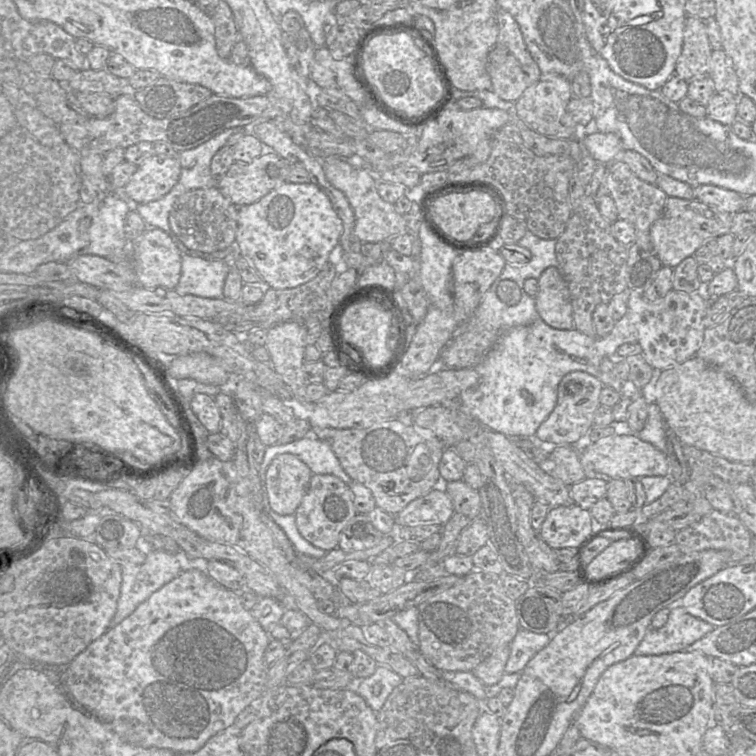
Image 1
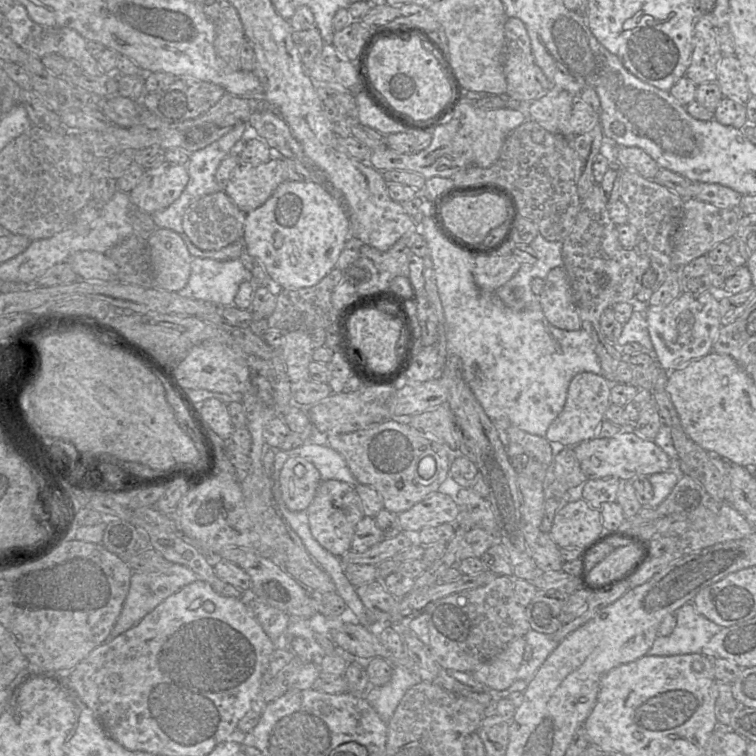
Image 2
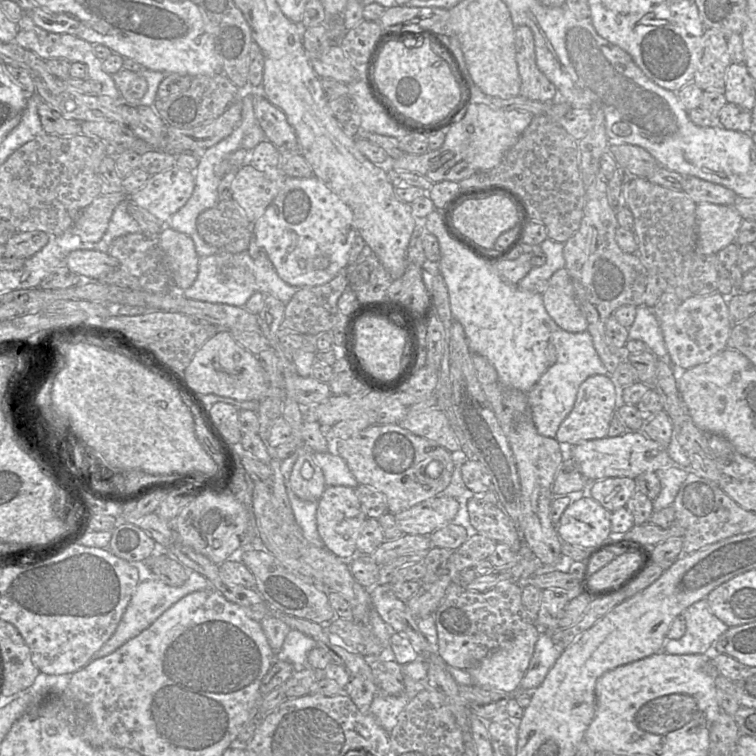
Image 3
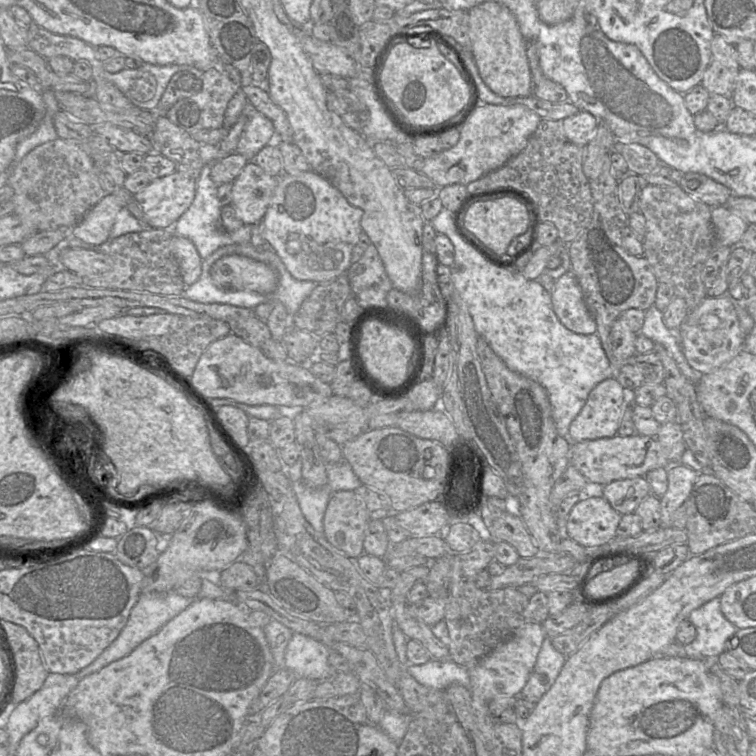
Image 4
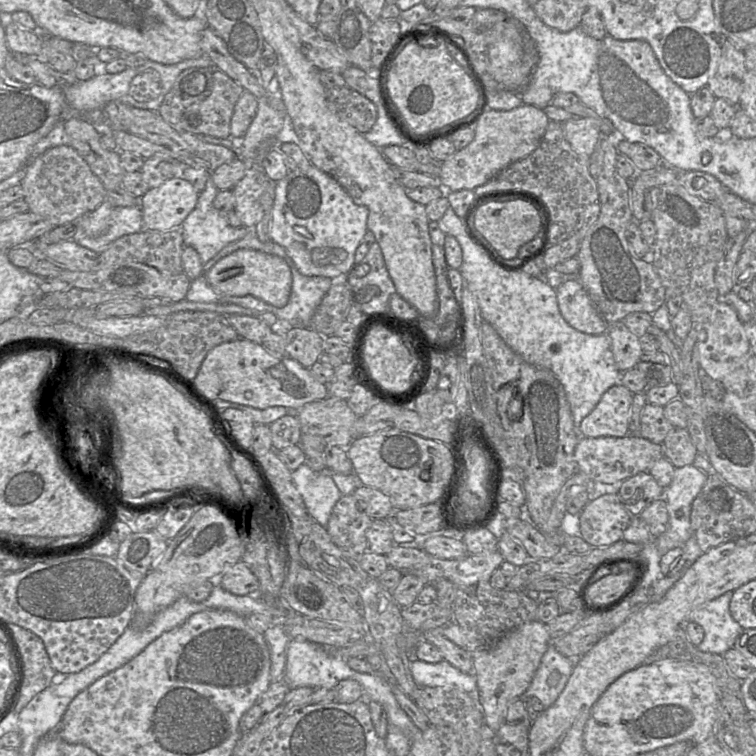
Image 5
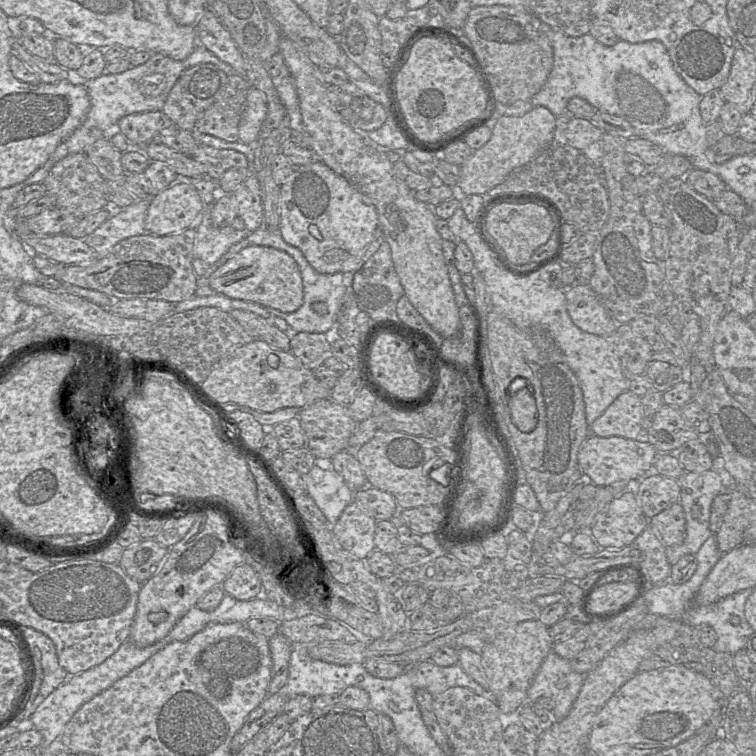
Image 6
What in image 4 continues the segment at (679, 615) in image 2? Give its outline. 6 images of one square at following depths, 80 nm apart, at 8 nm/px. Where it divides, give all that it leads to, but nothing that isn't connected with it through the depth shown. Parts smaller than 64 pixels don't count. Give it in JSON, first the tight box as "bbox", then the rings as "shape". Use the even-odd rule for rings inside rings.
{"bbox":[684,597,738,659],"shape":[[[716,597],[692,610],[687,619],[696,628],[696,637],[684,646],[689,658],[704,659],[725,652],[726,641],[738,630],[724,616],[720,597]]]}

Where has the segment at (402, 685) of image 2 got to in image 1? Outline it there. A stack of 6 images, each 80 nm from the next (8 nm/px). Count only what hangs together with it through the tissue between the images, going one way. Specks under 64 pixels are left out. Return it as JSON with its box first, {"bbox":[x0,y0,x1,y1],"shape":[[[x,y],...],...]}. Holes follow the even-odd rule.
{"bbox":[349,664,403,712],"shape":[[[378,664],[375,673],[367,678],[357,678],[355,687],[349,688],[357,692],[368,706],[378,712],[388,696],[402,681],[403,677],[389,667]]]}

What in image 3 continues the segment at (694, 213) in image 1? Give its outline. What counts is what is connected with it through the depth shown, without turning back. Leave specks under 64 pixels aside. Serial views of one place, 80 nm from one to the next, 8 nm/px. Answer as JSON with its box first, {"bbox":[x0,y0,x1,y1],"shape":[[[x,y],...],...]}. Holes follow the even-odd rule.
{"bbox":[695,202,744,255],"shape":[[[706,202],[697,204],[695,215],[698,255],[717,254],[735,243],[744,220],[733,206]]]}

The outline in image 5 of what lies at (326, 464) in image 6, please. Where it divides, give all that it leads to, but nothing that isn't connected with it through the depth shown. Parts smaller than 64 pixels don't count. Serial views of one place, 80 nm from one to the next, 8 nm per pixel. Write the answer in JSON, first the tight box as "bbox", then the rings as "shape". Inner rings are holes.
{"bbox":[291,463,360,527],"shape":[[[306,463],[292,471],[291,481],[301,494],[309,515],[324,527],[341,496],[352,494],[360,485],[354,473],[314,471]]]}

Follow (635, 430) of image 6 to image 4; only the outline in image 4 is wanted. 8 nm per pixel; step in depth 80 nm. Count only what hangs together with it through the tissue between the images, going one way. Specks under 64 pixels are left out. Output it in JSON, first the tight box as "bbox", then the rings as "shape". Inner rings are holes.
{"bbox":[570,378,627,442],"shape":[[[608,378],[597,384],[570,424],[570,440],[581,442],[616,436],[624,412],[626,395],[627,391],[616,378]]]}

